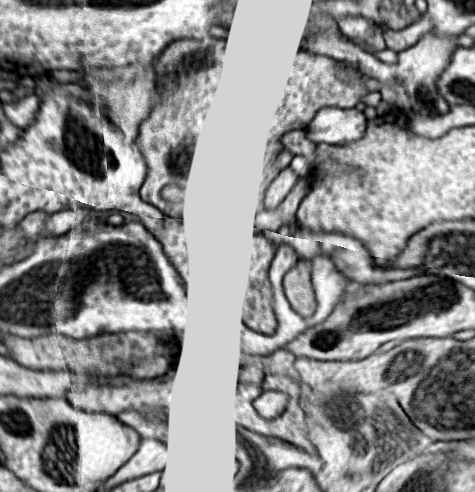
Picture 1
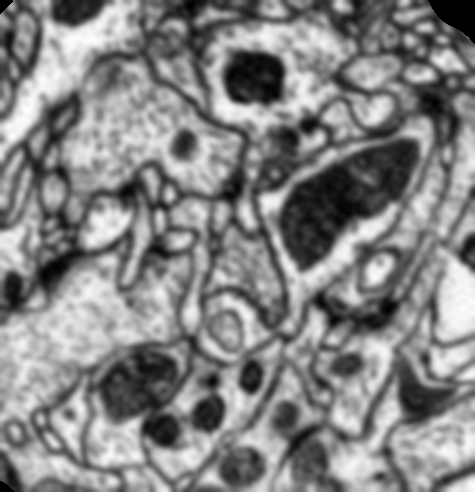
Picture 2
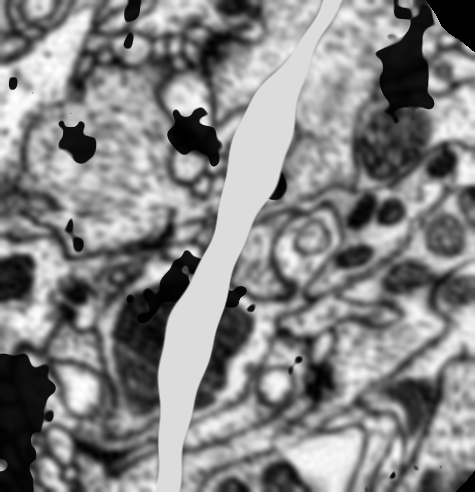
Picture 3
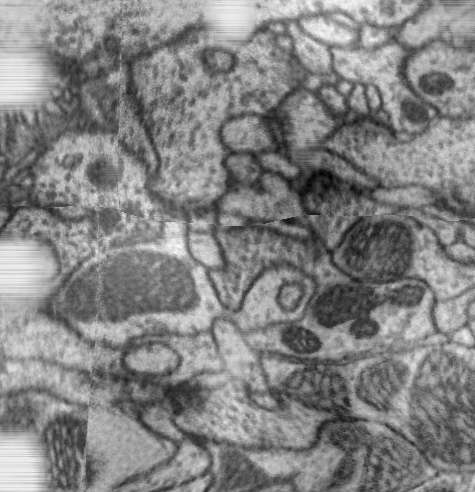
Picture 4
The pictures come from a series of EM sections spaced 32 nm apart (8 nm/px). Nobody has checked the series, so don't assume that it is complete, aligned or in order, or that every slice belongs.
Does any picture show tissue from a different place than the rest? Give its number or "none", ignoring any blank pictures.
none

